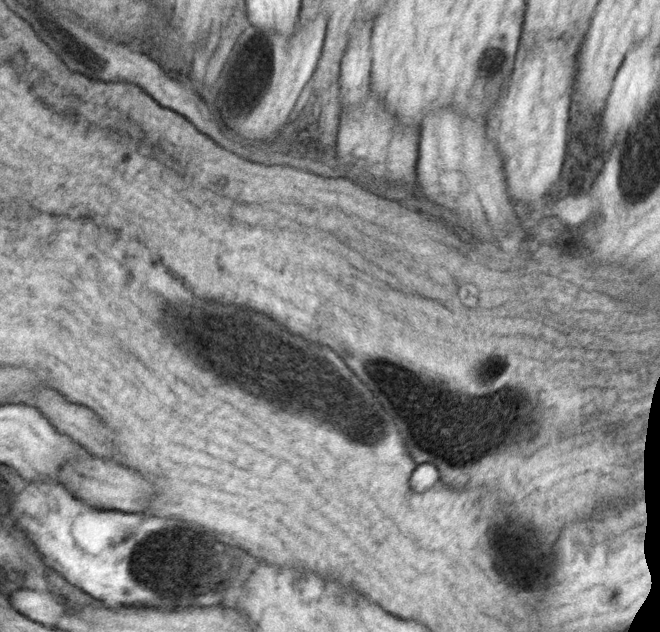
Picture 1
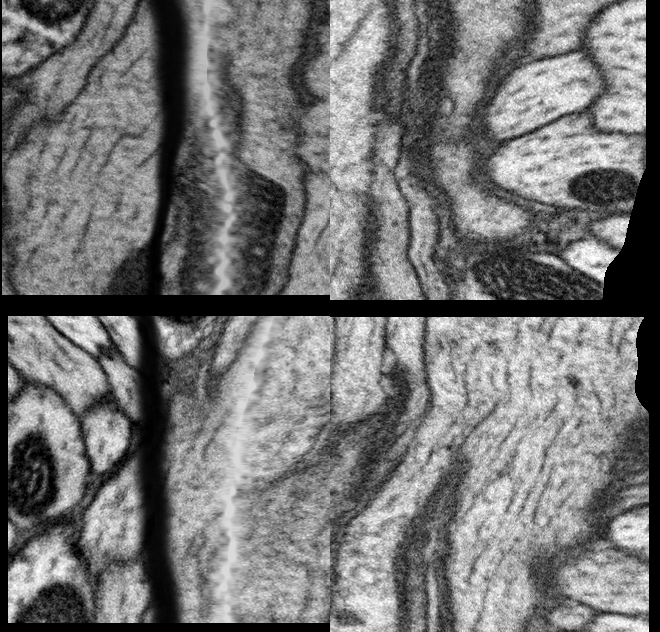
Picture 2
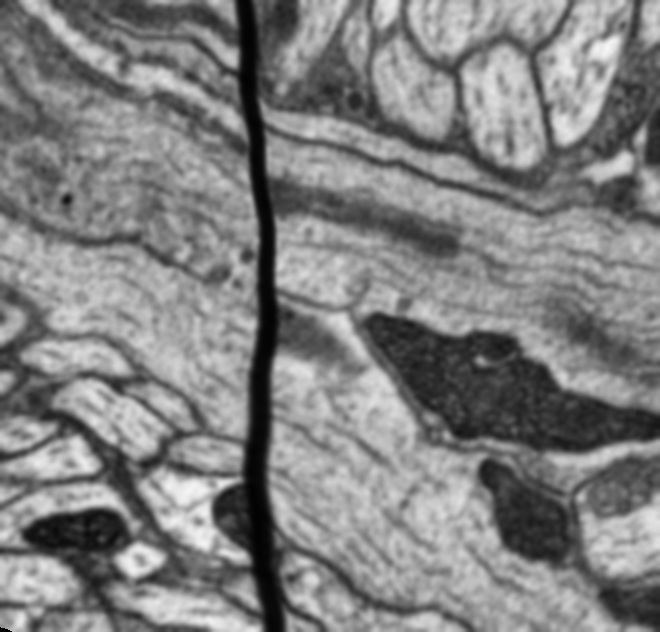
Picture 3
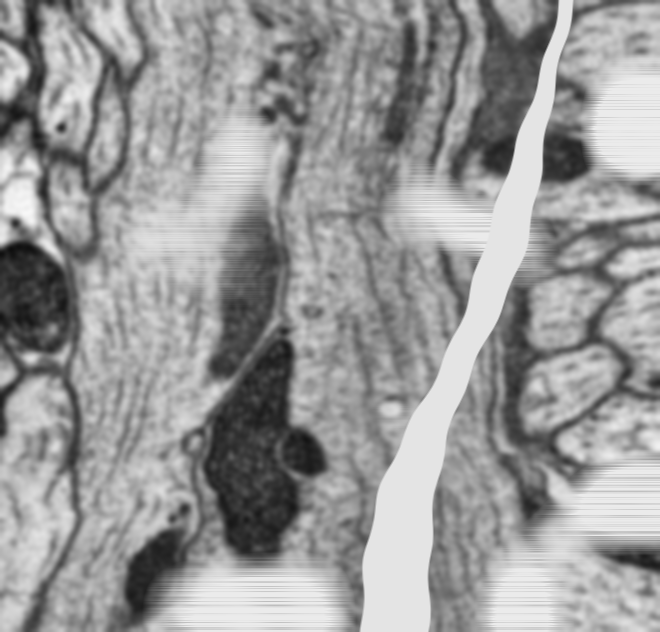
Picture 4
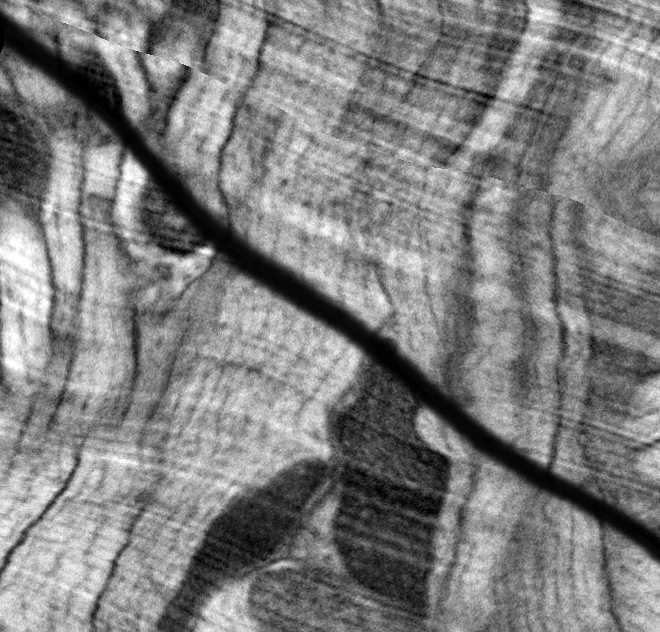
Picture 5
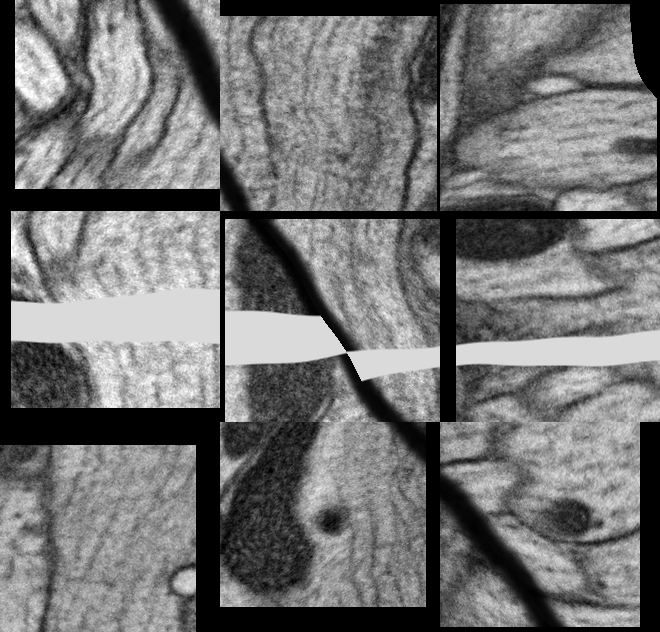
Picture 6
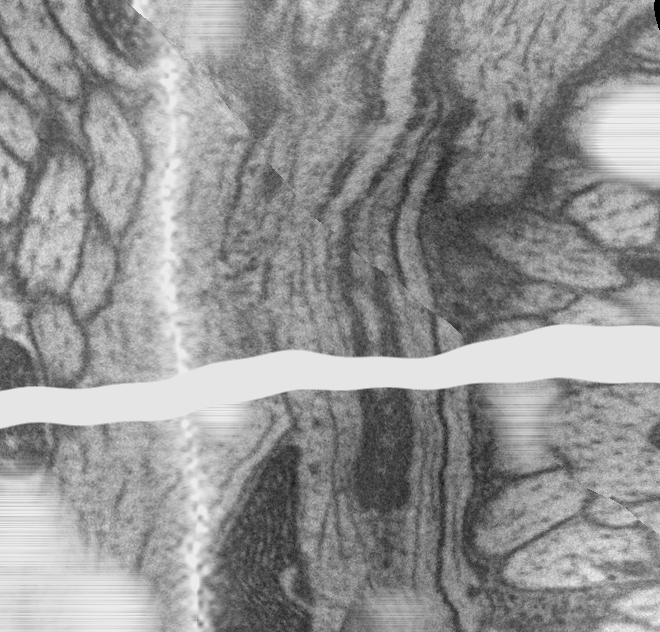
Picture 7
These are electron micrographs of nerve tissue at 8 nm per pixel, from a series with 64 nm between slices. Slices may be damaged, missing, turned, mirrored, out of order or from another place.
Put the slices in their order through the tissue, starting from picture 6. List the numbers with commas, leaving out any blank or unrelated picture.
6, 1, 4, 3, 7, 5, 2

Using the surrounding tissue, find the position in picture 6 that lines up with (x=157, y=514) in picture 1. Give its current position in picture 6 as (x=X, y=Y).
(x=56, y=294)

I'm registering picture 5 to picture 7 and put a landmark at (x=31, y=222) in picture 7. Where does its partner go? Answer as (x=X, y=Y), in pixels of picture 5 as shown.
(x=188, y=79)

